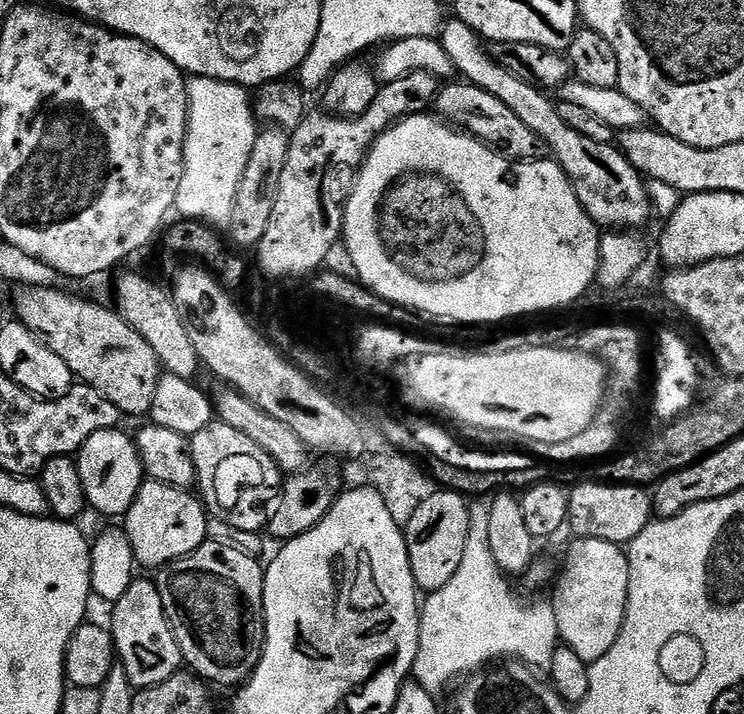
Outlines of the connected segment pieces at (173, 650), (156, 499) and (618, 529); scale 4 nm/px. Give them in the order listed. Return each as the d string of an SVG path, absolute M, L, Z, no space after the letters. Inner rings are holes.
M133 579L129 589L116 600L111 633L119 667L126 670L126 678L130 678L133 688L139 690L158 686L158 682L166 682L166 678L181 671L180 647L162 610L162 594L158 594L151 579Z
M145 479L138 490L122 527L128 533L135 563L159 570L178 558L188 556L208 539L209 509L191 491Z
M588 478L585 484L569 491L568 501L567 527L572 528L573 537L582 540L598 538L602 542L627 546L654 519L649 489L639 484L600 484L594 478Z

